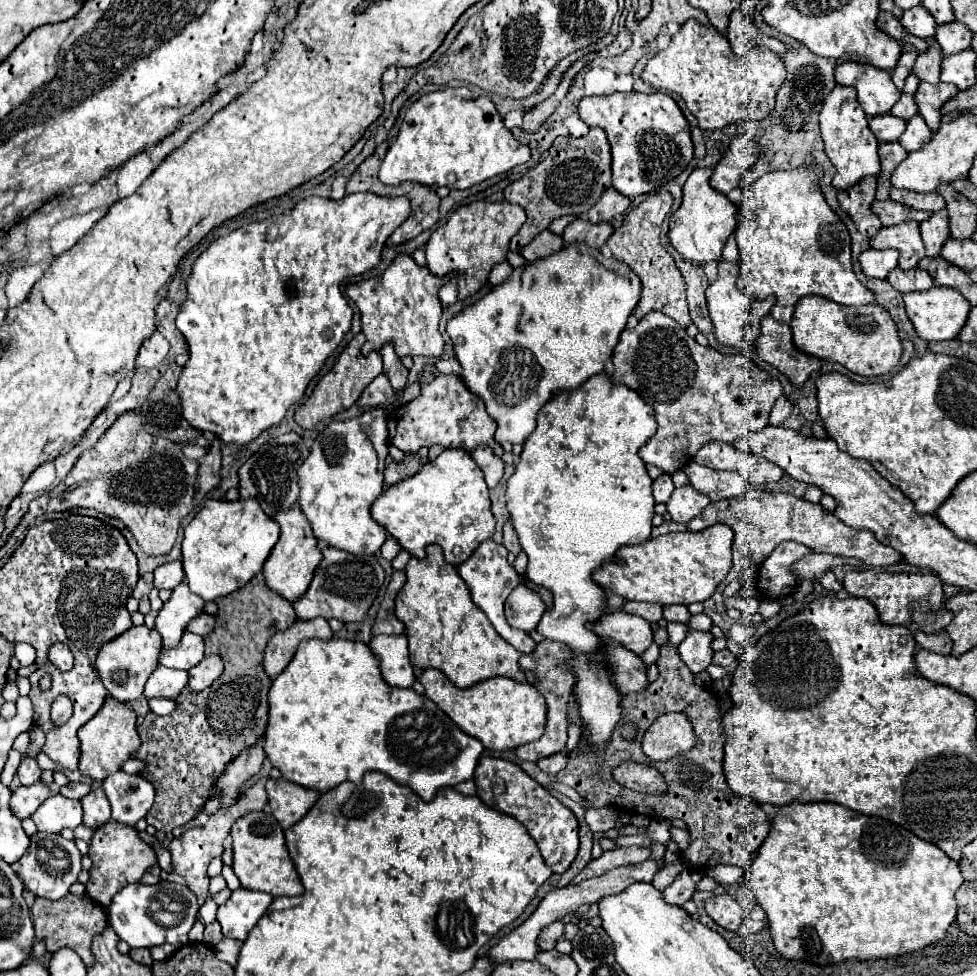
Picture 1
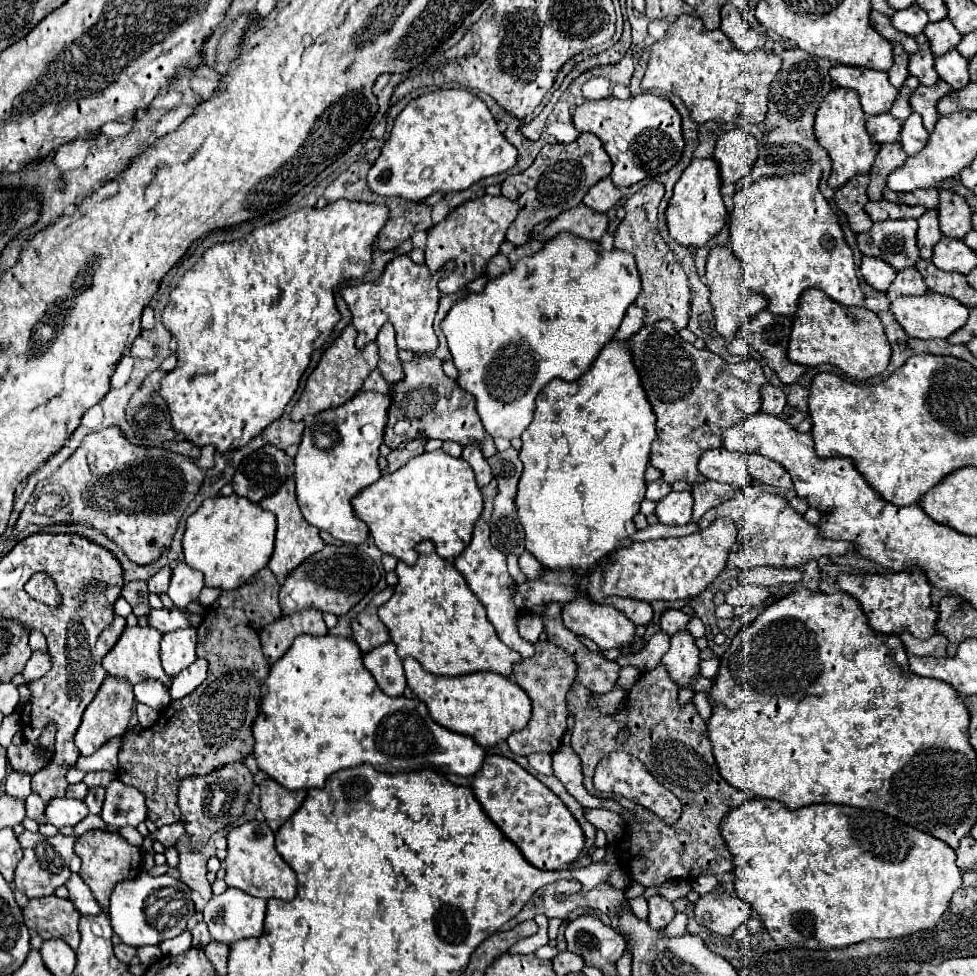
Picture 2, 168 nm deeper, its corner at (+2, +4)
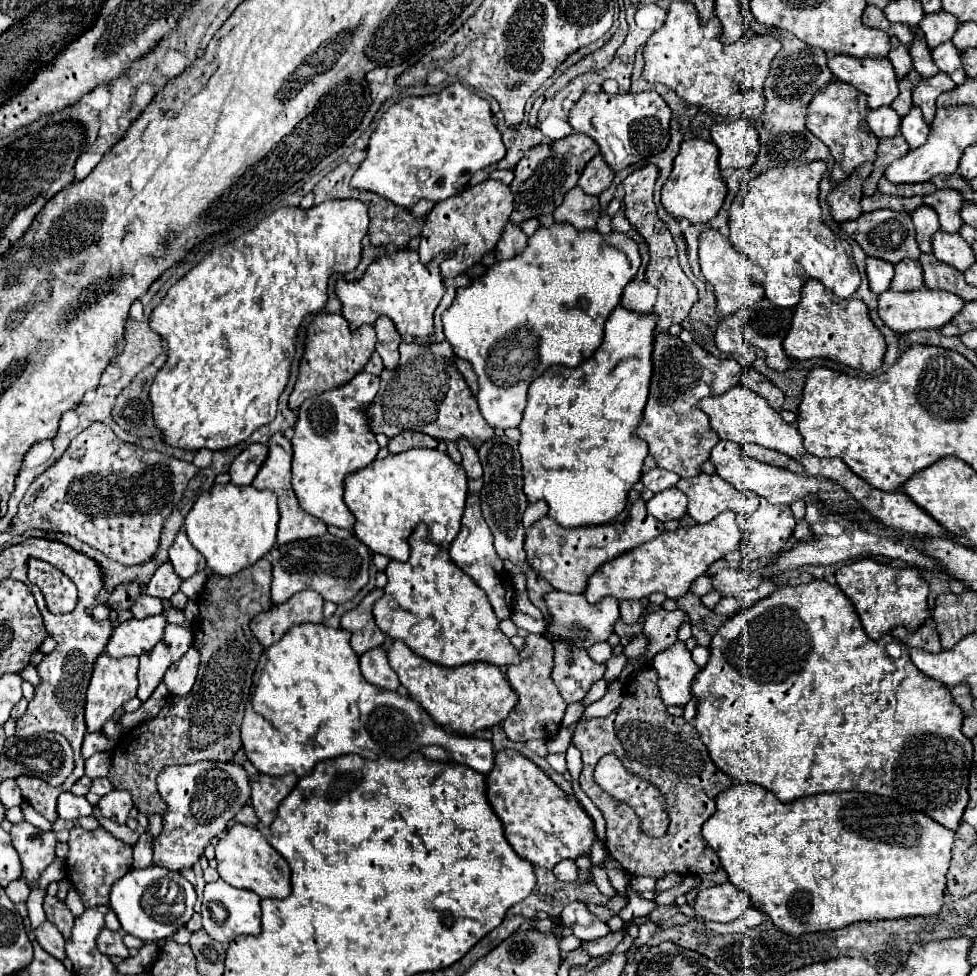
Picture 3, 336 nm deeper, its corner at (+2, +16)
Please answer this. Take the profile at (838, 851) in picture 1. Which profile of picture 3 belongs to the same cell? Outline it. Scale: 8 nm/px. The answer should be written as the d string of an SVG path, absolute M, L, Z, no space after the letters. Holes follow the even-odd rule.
M733 784L715 802L715 814L703 824L703 838L719 856L729 882L747 892L751 904L765 912L777 928L791 932L791 936L837 930L861 920L931 916L943 906L945 874L951 862L955 832L943 828L923 812L907 810L907 806L901 806L893 798L851 790L813 794L783 804L763 786Z

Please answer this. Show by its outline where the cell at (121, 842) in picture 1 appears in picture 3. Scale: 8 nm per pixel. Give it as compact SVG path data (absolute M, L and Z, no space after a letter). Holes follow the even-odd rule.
M73 826L69 830L67 844L69 844L69 854L65 860L65 874L69 882L75 886L75 890L81 894L83 906L93 908L109 904L109 892L113 882L117 882L131 870L133 848L129 848L125 842L121 842L103 828L87 832L81 826Z

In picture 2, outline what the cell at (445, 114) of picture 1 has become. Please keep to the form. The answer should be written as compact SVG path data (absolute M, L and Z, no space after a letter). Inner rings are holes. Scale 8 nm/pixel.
M435 90L411 100L395 118L389 140L369 170L369 188L381 196L425 200L433 192L465 190L473 182L505 172L517 162L517 148L503 138L487 104L469 90Z

